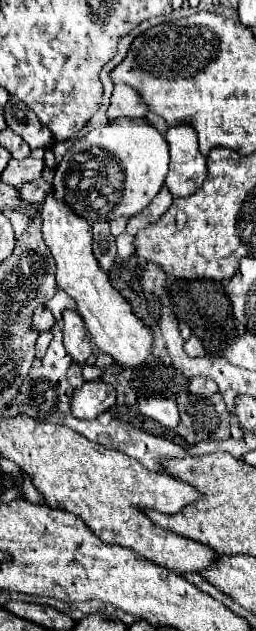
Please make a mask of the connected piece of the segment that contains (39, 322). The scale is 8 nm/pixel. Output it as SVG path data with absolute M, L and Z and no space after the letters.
M39 306L39 308L35 310L35 314L33 314L33 328L35 328L37 332L43 332L43 330L49 330L53 324L55 324L53 314L51 314L45 306Z

